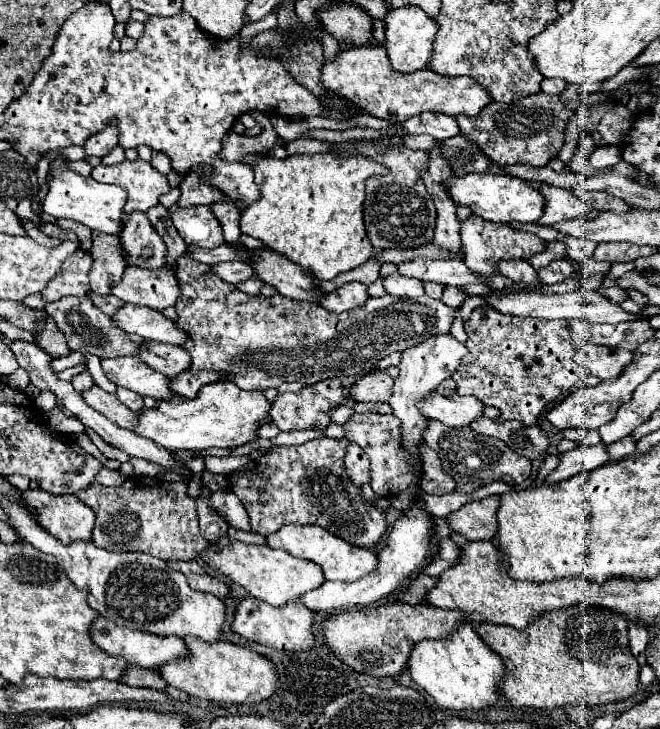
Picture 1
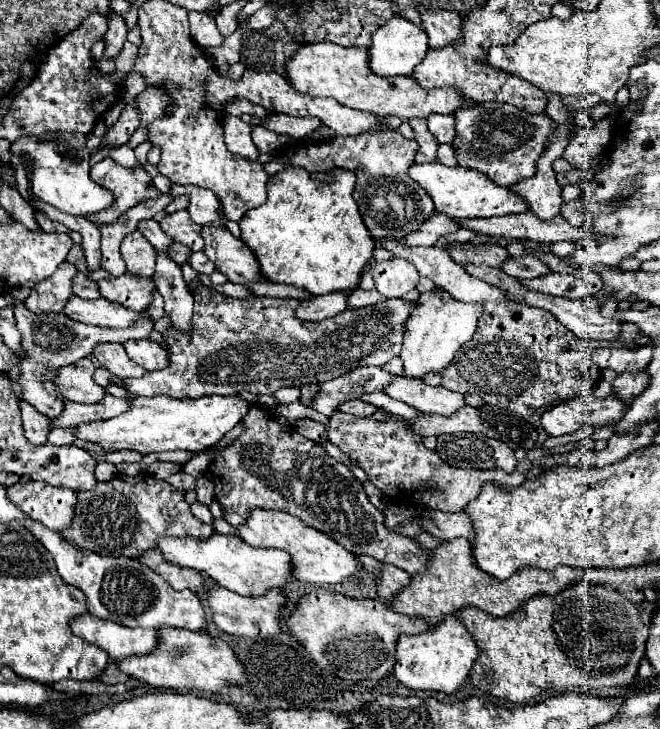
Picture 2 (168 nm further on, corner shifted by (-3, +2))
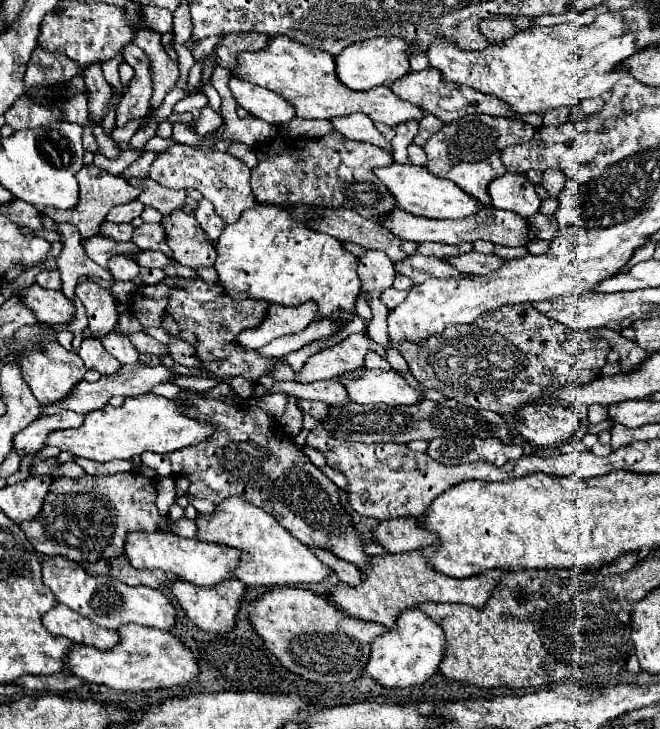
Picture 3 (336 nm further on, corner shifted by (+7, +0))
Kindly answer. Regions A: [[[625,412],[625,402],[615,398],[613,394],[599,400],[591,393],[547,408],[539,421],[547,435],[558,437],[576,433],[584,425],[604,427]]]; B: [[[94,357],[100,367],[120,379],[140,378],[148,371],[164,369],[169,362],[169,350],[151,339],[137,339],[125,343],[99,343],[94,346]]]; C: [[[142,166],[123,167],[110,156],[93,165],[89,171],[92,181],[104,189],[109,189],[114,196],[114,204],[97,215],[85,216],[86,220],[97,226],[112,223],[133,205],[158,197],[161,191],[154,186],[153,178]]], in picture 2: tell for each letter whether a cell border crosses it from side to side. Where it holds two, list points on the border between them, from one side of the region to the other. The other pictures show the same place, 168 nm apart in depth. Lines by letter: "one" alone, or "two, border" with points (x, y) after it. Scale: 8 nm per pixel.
A: one
B: two, border (123, 344), (125, 352), (146, 371)
C: one

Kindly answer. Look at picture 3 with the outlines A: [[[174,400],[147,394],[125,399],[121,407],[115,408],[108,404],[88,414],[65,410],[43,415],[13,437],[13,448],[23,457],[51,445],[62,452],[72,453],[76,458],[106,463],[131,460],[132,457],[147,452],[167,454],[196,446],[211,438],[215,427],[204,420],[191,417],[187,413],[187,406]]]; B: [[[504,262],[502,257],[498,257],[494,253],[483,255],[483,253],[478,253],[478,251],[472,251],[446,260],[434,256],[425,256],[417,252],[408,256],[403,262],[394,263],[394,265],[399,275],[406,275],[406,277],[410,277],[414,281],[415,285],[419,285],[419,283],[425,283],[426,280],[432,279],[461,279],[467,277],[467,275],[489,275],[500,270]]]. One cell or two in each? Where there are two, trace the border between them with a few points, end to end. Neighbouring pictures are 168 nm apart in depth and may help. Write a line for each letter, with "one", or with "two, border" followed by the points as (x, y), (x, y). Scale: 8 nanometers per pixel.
A: two, border (86, 414), (79, 426), (54, 430), (45, 439), (45, 445)
B: two, border (444, 260), (456, 267), (468, 274)

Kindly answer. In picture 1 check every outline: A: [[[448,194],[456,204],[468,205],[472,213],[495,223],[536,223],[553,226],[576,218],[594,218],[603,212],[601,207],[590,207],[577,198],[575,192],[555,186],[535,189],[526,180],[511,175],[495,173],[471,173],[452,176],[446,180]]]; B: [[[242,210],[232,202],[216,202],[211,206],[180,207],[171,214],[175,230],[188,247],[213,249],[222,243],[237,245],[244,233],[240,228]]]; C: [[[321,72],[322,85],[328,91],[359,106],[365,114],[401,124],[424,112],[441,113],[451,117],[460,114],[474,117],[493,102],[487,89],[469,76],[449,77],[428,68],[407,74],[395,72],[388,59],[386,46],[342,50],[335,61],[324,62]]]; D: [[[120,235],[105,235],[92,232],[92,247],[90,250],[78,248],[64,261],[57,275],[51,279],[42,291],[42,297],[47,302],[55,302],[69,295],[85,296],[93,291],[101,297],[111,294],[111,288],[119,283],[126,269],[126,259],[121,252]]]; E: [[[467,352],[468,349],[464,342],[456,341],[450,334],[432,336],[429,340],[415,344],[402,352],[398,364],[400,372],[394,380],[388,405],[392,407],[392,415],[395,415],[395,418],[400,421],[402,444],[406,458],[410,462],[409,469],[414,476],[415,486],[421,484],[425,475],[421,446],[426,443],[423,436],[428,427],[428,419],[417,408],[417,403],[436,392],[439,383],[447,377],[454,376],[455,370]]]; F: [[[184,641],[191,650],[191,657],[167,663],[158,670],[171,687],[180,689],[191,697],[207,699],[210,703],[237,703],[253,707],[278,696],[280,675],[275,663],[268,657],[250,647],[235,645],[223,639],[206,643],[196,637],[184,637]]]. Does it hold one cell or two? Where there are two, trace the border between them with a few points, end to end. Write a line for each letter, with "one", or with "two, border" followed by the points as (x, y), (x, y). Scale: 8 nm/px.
A: two, border (540, 189), (543, 197), (543, 211), (538, 221)
B: two, border (210, 206), (210, 211), (218, 221), (225, 241)
C: one
D: two, border (90, 250), (91, 267), (88, 272), (90, 289)
E: one
F: one

